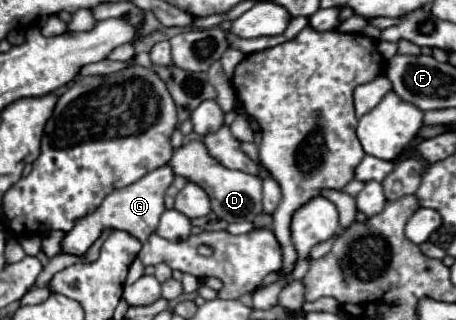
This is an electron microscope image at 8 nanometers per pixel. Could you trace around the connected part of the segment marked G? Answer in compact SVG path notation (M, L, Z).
M160 166L152 172L148 172L146 176L142 176L138 182L120 188L112 194L108 194L104 198L104 202L100 204L100 208L96 208L94 212L90 212L88 216L82 216L80 220L76 220L76 224L72 226L72 230L68 230L60 242L60 254L74 254L74 256L84 256L88 252L88 248L102 236L104 230L124 230L128 234L132 234L134 238L138 238L140 242L148 240L148 236L156 230L158 220L162 216L164 208L164 196L166 196L166 188L172 184L174 180L174 172L168 166Z

